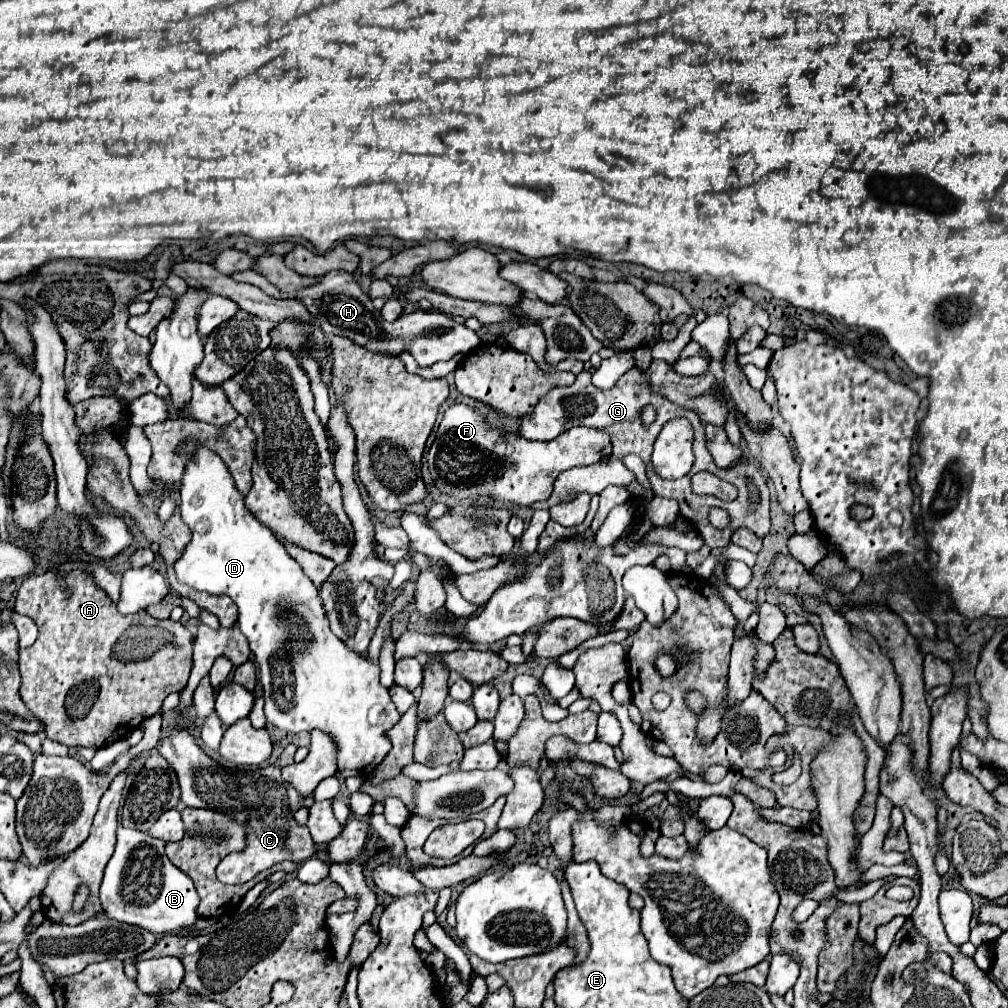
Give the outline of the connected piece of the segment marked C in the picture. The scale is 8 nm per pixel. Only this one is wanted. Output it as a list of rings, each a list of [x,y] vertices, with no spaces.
[[[172,730],[160,744],[160,754],[170,762],[174,768],[180,790],[182,802],[188,808],[208,808],[218,810],[232,818],[234,822],[246,824],[246,848],[234,854],[228,854],[218,866],[218,880],[224,884],[244,884],[252,880],[258,872],[268,870],[270,866],[292,860],[304,862],[308,860],[318,848],[312,844],[310,832],[306,826],[300,826],[294,820],[294,812],[300,808],[310,808],[314,798],[298,798],[298,792],[286,784],[280,776],[280,770],[294,762],[296,746],[288,744],[286,750],[274,764],[264,768],[226,768],[212,760],[204,750],[194,742],[194,738],[186,730]]]

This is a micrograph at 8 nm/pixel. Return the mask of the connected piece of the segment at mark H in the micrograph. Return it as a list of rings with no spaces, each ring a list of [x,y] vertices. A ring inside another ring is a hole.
[[[334,270],[326,274],[318,284],[304,288],[296,294],[300,302],[310,308],[310,314],[318,318],[322,330],[330,336],[348,336],[360,346],[366,346],[372,352],[384,352],[384,354],[400,354],[402,350],[408,350],[420,366],[432,366],[440,360],[450,360],[456,354],[470,354],[482,340],[476,332],[466,328],[464,324],[454,322],[450,316],[442,312],[426,312],[416,310],[412,314],[400,316],[394,322],[386,322],[378,310],[372,310],[372,300],[368,294],[362,292],[358,282],[350,272]]]

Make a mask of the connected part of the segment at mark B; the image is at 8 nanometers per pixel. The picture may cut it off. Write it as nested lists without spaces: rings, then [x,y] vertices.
[[[124,826],[118,828],[116,850],[106,864],[100,902],[108,918],[146,928],[154,934],[182,930],[198,918],[198,894],[194,882],[166,858],[164,842],[146,832]]]

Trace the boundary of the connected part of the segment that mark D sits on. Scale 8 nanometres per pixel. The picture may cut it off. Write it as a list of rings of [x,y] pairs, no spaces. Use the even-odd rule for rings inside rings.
[[[198,448],[194,452],[182,476],[180,494],[180,516],[190,526],[192,540],[174,562],[176,578],[194,590],[204,590],[216,596],[226,594],[236,602],[238,626],[248,638],[250,650],[258,662],[268,722],[278,730],[292,734],[302,730],[310,732],[314,728],[332,734],[338,744],[338,772],[342,776],[370,776],[372,770],[390,752],[392,742],[386,732],[400,718],[388,694],[388,688],[380,686],[378,682],[378,664],[350,650],[340,638],[330,632],[330,624],[316,586],[310,582],[310,578],[306,578],[302,566],[298,566],[298,562],[286,552],[278,538],[246,510],[244,496],[236,490],[228,468],[216,452],[208,448]]]

